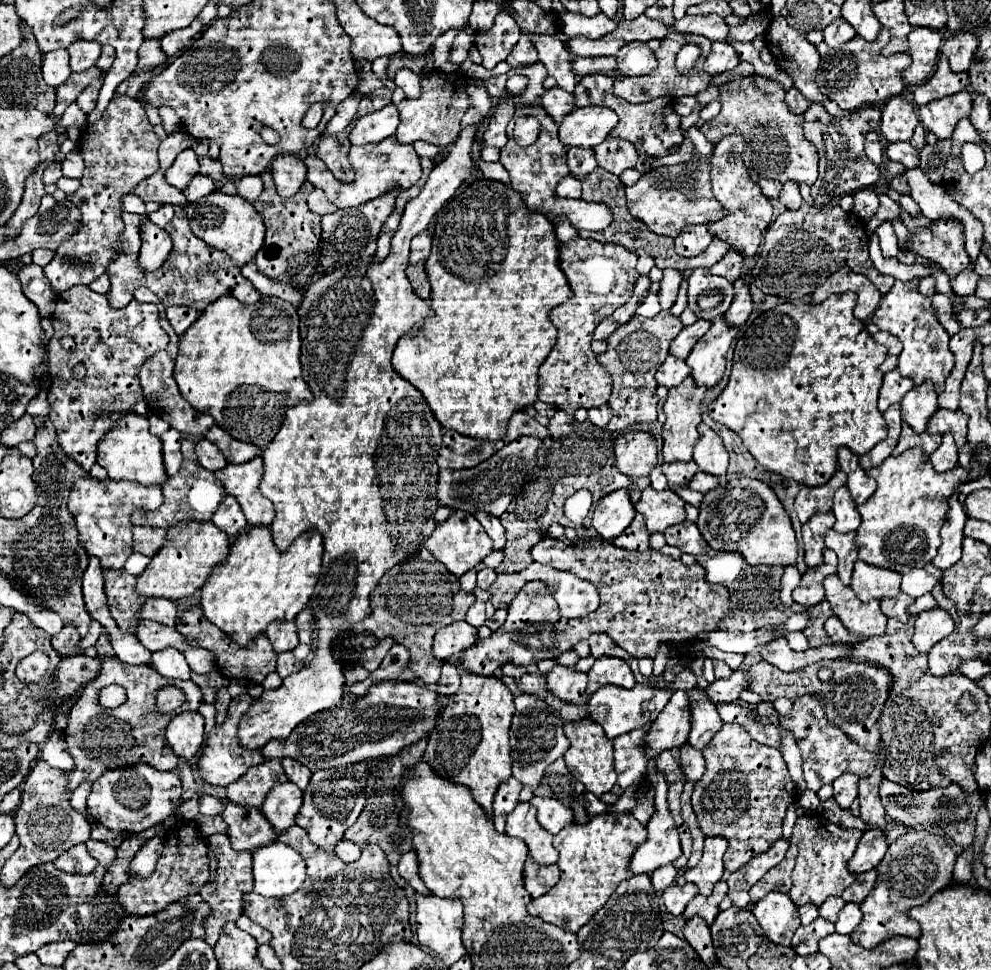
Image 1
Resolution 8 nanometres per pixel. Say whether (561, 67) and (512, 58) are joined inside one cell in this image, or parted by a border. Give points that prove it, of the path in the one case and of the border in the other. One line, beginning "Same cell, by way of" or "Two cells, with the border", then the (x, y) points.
Two cells, with the border (528, 34), (528, 36), (531, 38), (531, 41), (534, 43), (535, 49), (537, 50), (538, 62)

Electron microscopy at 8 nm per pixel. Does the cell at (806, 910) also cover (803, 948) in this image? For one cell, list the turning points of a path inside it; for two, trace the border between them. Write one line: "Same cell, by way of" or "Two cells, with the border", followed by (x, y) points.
Two cells, with the border (801, 926), (805, 926), (809, 923), (812, 923), (815, 919), (817, 919), (817, 917), (820, 916)

